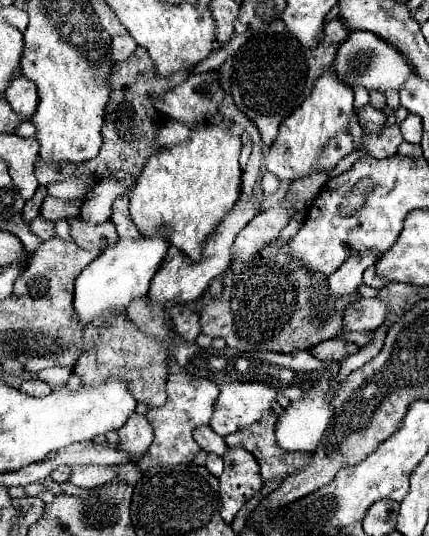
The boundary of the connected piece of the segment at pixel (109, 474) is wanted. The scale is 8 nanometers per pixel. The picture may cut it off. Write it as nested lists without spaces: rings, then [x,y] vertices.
[[[75,465],[73,473],[69,477],[69,483],[77,487],[99,487],[105,485],[113,479],[117,479],[117,469],[115,467],[101,467],[101,465]]]

